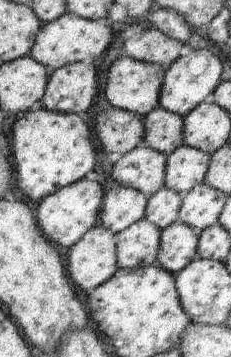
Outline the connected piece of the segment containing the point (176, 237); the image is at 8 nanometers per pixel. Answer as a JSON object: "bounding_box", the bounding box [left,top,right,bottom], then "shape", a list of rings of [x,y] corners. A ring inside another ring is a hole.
{"bounding_box":[156,222,200,275],"shape":[[[182,222],[161,229],[156,264],[173,275],[179,273],[189,262],[200,258],[197,253],[198,241],[199,232]]]}

